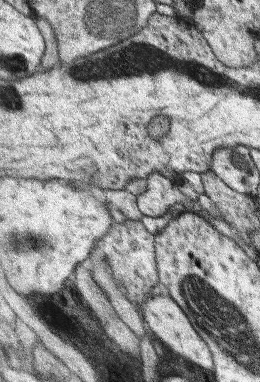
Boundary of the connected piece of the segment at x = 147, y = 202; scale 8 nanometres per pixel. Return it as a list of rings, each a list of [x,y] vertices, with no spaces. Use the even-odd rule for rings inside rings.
[[[162,172],[153,173],[149,179],[149,188],[139,196],[141,210],[146,216],[162,217],[169,212],[173,205],[182,203],[187,211],[202,213],[204,207],[200,201],[191,200],[172,179]]]

